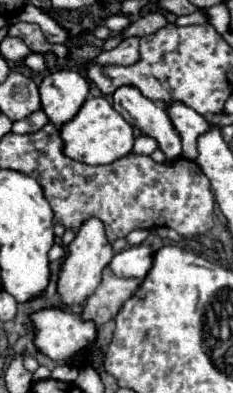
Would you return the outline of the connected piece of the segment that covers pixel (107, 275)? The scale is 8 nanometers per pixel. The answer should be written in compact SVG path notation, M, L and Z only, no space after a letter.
M110 267L104 269L102 283L96 287L96 291L86 299L86 305L82 309L84 319L92 319L98 327L104 325L106 321L114 319L120 307L124 305L126 299L134 295L142 281L140 279L124 279L116 277Z

